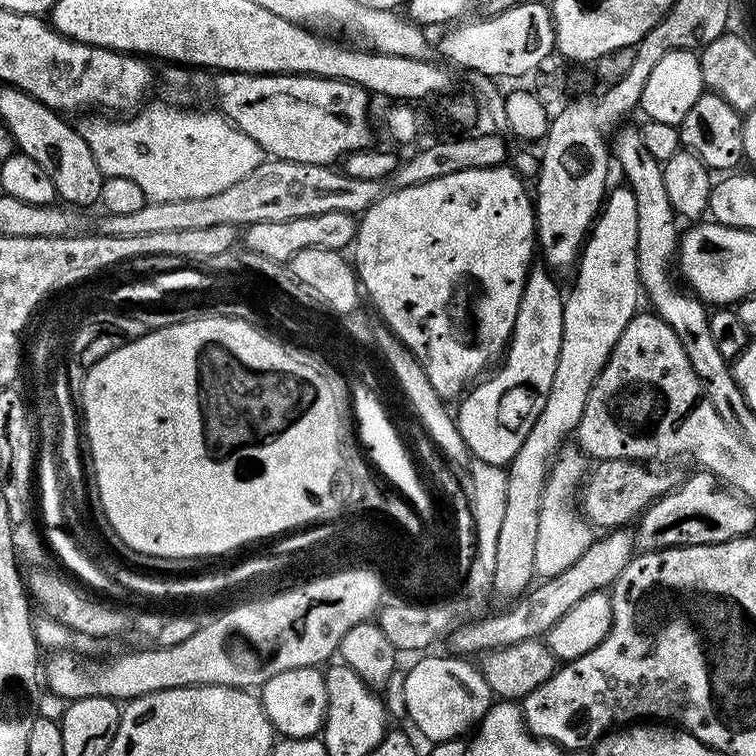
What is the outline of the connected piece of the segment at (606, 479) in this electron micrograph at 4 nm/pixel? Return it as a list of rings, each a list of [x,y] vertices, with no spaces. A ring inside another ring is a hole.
[[[630,460],[599,461],[587,473],[586,483],[582,488],[584,519],[600,530],[623,528],[629,523],[627,520],[635,521],[645,508],[681,483],[682,476],[676,472],[651,472],[648,468],[651,467]]]

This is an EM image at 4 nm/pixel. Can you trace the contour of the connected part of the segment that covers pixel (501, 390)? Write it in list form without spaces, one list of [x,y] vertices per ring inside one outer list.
[[[542,264],[529,269],[512,336],[503,357],[504,365],[489,380],[481,379],[459,401],[460,412],[455,413],[456,425],[469,453],[487,464],[511,464],[518,450],[522,450],[526,434],[530,434],[534,422],[538,422],[538,414],[542,414],[542,406],[546,406],[550,386],[554,386],[554,373],[562,346],[564,296],[549,274],[552,275]]]

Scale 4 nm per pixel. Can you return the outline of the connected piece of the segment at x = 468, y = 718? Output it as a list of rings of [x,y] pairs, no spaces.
[[[425,655],[420,658],[425,660],[418,661],[409,672],[403,673],[408,707],[407,719],[416,723],[417,730],[428,739],[428,742],[463,737],[467,728],[472,730],[479,725],[482,717],[494,703],[492,690],[479,667],[467,659],[447,655]]]

